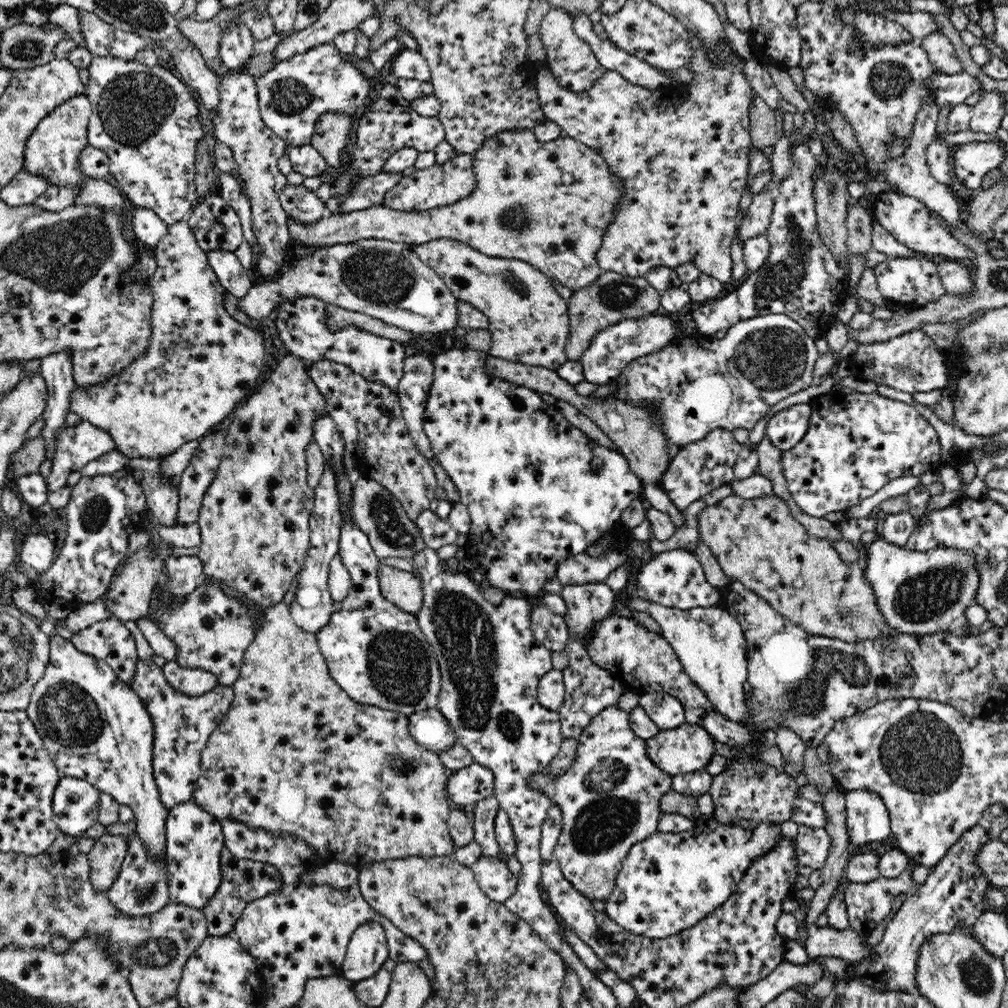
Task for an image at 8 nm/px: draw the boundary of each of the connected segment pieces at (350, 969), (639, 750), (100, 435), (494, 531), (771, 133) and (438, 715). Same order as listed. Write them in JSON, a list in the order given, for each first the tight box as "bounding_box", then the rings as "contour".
[{"bounding_box":[341,921,389,982],"contour":[[[368,921],[352,934],[341,975],[351,982],[372,976],[389,957],[385,930],[380,923]]]},{"bounding_box":[528,704,672,902],"contour":[[[617,704],[594,716],[577,741],[574,764],[560,778],[550,780],[543,774],[534,774],[528,778],[528,785],[542,789],[550,795],[552,802],[562,807],[563,832],[553,851],[564,876],[584,898],[591,902],[604,901],[616,886],[616,877],[630,847],[658,831],[658,822],[663,814],[659,807],[660,799],[671,789],[672,776],[662,772],[647,757],[645,740],[631,731],[629,712]]]},{"bounding_box":[45,422,115,494],"contour":[[[89,422],[64,428],[58,434],[56,452],[50,460],[50,474],[45,477],[47,494],[62,488],[73,470],[81,469],[90,460],[113,448],[115,442],[110,434]]]},{"bounding_box":[423,348,641,597],"contour":[[[470,348],[439,351],[432,355],[434,363],[434,378],[423,410],[424,430],[430,439],[435,457],[440,461],[444,470],[452,477],[460,491],[461,503],[470,511],[470,530],[467,535],[467,545],[464,548],[465,557],[484,575],[484,578],[494,586],[509,595],[528,597],[544,591],[544,582],[557,576],[558,564],[568,556],[586,553],[604,534],[620,523],[621,514],[634,499],[641,498],[641,480],[630,467],[628,459],[620,452],[614,452],[605,446],[600,446],[582,429],[570,424],[555,408],[540,398],[540,393],[520,385],[500,380],[485,372],[483,364],[489,354]]]},{"bounding_box":[748,95,781,150],"contour":[[[757,95],[752,98],[748,108],[750,114],[750,134],[753,143],[761,150],[765,147],[774,147],[781,136],[776,128],[775,111]]]},{"bounding_box":[407,707,457,751],"contour":[[[438,707],[415,712],[407,717],[412,738],[429,751],[443,751],[457,742],[448,719]]]}]

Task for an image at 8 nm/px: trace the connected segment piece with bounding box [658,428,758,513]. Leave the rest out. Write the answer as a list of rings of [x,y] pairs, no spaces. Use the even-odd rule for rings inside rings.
[[[725,428],[711,430],[702,440],[681,447],[669,462],[667,469],[660,475],[659,486],[667,494],[670,502],[684,512],[690,504],[704,498],[708,492],[729,484],[733,480],[742,480],[752,476],[758,459],[755,450],[747,444],[739,444],[732,431]]]

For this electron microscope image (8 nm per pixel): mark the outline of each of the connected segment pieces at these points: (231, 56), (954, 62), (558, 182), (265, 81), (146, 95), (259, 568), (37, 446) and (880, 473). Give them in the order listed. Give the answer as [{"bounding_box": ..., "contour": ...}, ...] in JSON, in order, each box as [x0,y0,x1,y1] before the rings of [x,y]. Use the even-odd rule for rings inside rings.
[{"bounding_box":[219,26,256,71],"contour":[[[232,26],[221,36],[219,56],[225,71],[242,70],[251,58],[256,40],[251,29],[242,26]]]},{"bounding_box":[920,31,964,75],"contour":[[[942,31],[927,36],[920,44],[924,47],[935,69],[950,75],[958,75],[964,71],[964,67],[956,57],[952,44],[942,34]]]},{"bounding_box":[288,127,624,292],"contour":[[[514,127],[513,129],[503,130],[496,132],[495,135],[488,136],[488,140],[480,146],[477,152],[473,153],[474,158],[472,158],[472,170],[475,176],[475,187],[472,188],[470,194],[459,198],[455,203],[446,203],[445,205],[430,208],[428,211],[412,211],[412,212],[400,212],[395,210],[395,208],[390,208],[386,205],[380,205],[377,207],[370,207],[365,210],[360,210],[357,212],[327,215],[320,223],[313,225],[312,227],[304,227],[298,223],[294,223],[292,219],[288,220],[288,230],[290,231],[290,236],[297,238],[297,240],[308,244],[323,244],[326,247],[335,244],[346,244],[352,241],[357,241],[360,239],[388,239],[394,242],[408,243],[411,246],[427,243],[431,240],[438,239],[452,239],[458,240],[462,243],[466,243],[471,247],[476,248],[476,250],[483,252],[486,256],[491,256],[492,258],[505,258],[505,259],[518,259],[528,262],[533,267],[541,270],[548,278],[556,279],[560,281],[564,286],[573,290],[573,292],[578,292],[578,290],[584,290],[588,286],[595,284],[596,280],[600,278],[603,270],[598,264],[598,259],[596,256],[602,244],[604,244],[604,238],[606,238],[606,232],[609,231],[609,227],[613,224],[613,221],[617,218],[619,214],[618,206],[620,206],[620,200],[624,198],[624,183],[622,179],[614,174],[614,171],[608,165],[608,162],[592,148],[586,146],[586,144],[580,143],[578,140],[562,136],[558,140],[552,140],[549,142],[543,142],[539,140],[534,133],[532,127]],[[564,174],[572,174],[572,182],[566,184],[562,180]]]},{"bounding_box":[255,43,375,147],"contour":[[[333,43],[320,44],[275,64],[264,77],[255,81],[262,121],[294,147],[312,145],[316,126],[329,113],[355,121],[366,110],[367,96],[375,83],[359,67],[345,60]]]},{"bounding_box":[88,56,202,227],"contour":[[[93,56],[88,68],[88,96],[93,114],[88,124],[89,145],[100,148],[109,159],[109,172],[115,176],[120,191],[130,207],[152,210],[168,227],[185,221],[196,203],[196,152],[202,140],[202,124],[190,90],[167,65],[150,68],[134,60]]]},{"bounding_box":[197,355,325,608],"contour":[[[288,355],[284,360],[277,364],[277,369],[265,383],[262,389],[248,396],[246,400],[238,406],[229,417],[228,426],[224,430],[223,455],[220,464],[216,469],[215,479],[208,485],[204,496],[202,497],[200,512],[197,523],[201,530],[201,543],[197,557],[202,561],[203,575],[212,579],[220,580],[228,589],[236,591],[236,593],[245,596],[248,603],[260,605],[262,608],[270,607],[282,603],[285,594],[290,590],[292,582],[300,572],[307,552],[310,548],[310,529],[309,518],[313,507],[313,498],[315,491],[309,487],[307,483],[307,460],[305,450],[307,444],[313,439],[311,431],[312,421],[317,414],[323,413],[325,410],[324,400],[322,400],[320,391],[316,385],[310,380],[307,373],[308,363],[295,355]]]},{"bounding_box":[10,436,46,478],"contour":[[[41,436],[26,440],[11,454],[10,470],[15,478],[37,473],[39,466],[46,460],[45,442]]]},{"bounding_box":[780,390,944,518],"contour":[[[831,390],[812,398],[809,405],[811,415],[807,433],[794,447],[781,451],[780,459],[788,490],[808,516],[822,518],[830,512],[848,512],[849,508],[874,496],[894,478],[919,477],[926,472],[936,474],[944,466],[942,445],[936,430],[912,404],[877,393],[852,391],[846,394],[842,390]]]}]

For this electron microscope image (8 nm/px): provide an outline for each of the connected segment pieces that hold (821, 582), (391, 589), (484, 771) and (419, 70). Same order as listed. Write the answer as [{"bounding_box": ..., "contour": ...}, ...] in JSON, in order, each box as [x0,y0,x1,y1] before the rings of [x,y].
[{"bounding_box":[698,495,894,642],"contour":[[[730,495],[712,506],[707,505],[700,512],[698,521],[701,542],[711,548],[712,555],[719,562],[724,574],[762,596],[776,611],[804,628],[804,631],[845,642],[864,638],[874,640],[884,635],[894,636],[894,632],[888,630],[884,616],[880,614],[872,587],[864,577],[864,569],[860,568],[858,562],[848,565],[840,561],[832,541],[810,536],[790,515],[788,505],[783,500],[775,496],[742,500],[739,496]]]},{"bounding_box":[379,564,424,615],"contour":[[[381,564],[379,573],[382,595],[400,610],[416,615],[424,606],[423,585],[418,575]]]},{"bounding_box":[447,762,495,808],"contour":[[[474,762],[457,770],[447,782],[448,798],[469,808],[484,805],[495,794],[495,780],[491,770]]]},{"bounding_box":[391,48,432,81],"contour":[[[403,48],[391,63],[393,64],[391,80],[432,81],[430,65],[428,65],[428,61],[418,51]]]}]

